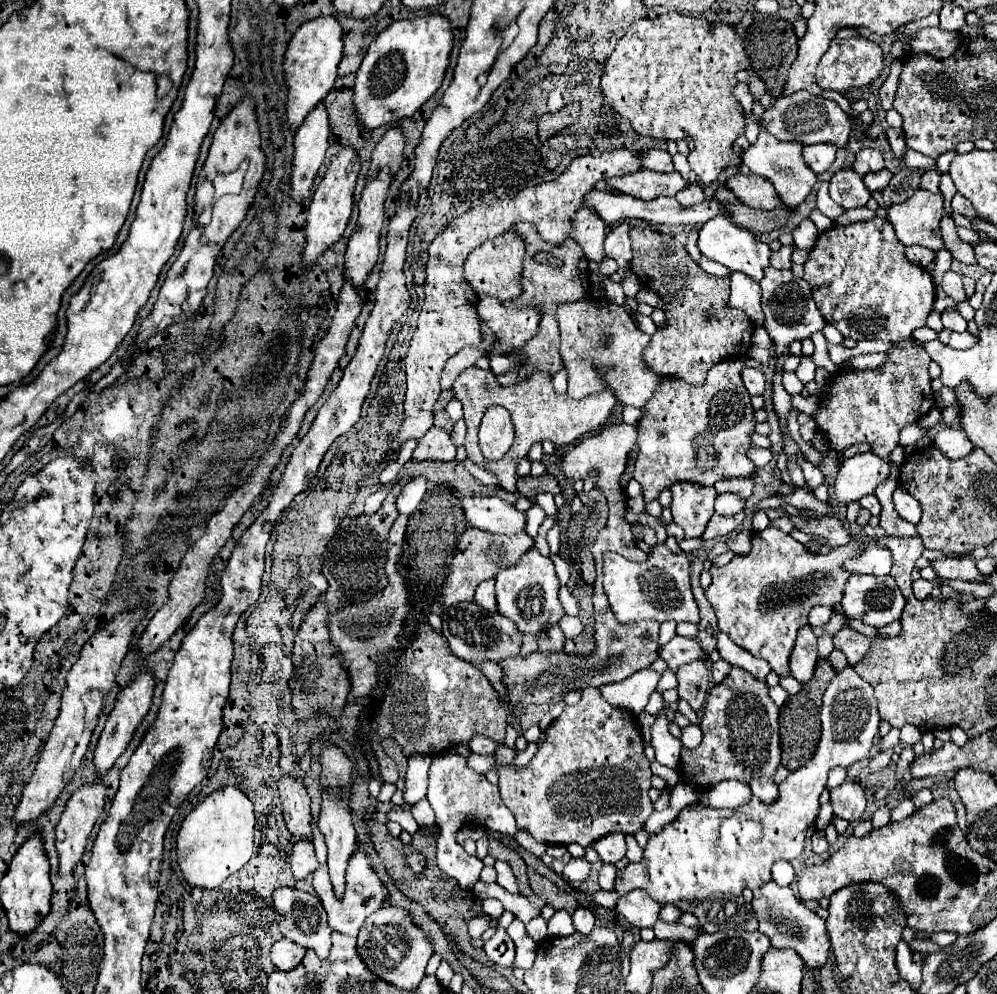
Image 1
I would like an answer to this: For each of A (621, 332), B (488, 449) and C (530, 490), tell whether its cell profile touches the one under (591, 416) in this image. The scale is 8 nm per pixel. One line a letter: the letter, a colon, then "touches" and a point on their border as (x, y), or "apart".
A: touches (594, 394)
B: touches (512, 427)
C: touches (516, 484)

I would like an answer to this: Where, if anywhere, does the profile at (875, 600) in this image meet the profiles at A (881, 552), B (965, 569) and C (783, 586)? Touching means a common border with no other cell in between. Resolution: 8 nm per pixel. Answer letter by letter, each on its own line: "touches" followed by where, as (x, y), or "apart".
A: touches (870, 574)
B: apart
C: touches (843, 588)

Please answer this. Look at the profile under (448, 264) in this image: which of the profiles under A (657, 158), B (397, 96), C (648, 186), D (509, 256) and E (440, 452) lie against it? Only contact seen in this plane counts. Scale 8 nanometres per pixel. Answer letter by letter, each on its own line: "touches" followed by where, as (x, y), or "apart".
A: touches (640, 160)
B: apart
C: touches (624, 174)
D: touches (467, 257)
E: touches (425, 433)

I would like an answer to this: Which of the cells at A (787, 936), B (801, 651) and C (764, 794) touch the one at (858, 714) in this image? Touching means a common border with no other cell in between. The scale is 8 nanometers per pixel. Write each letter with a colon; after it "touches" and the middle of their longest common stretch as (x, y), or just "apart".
A: touches (762, 884)
B: apart
C: touches (764, 802)

